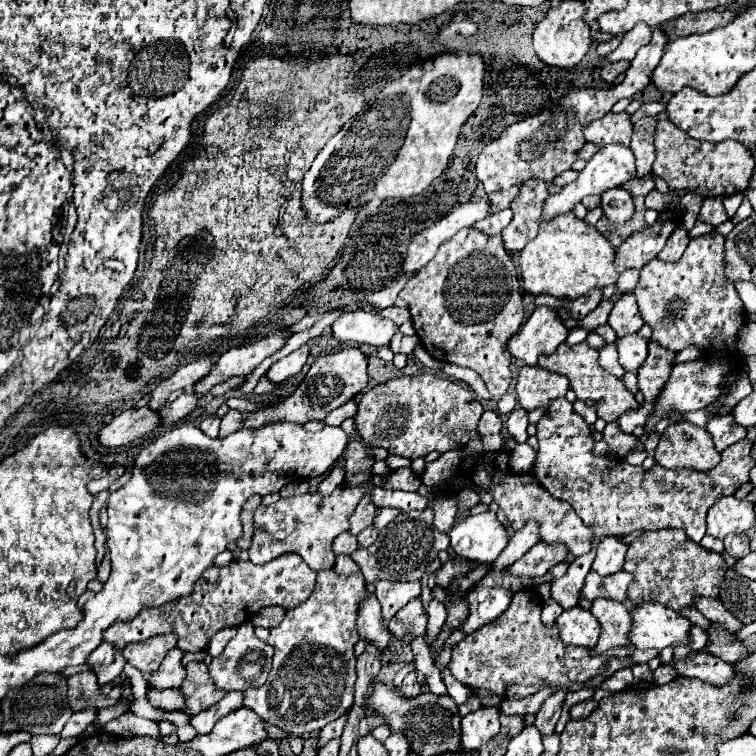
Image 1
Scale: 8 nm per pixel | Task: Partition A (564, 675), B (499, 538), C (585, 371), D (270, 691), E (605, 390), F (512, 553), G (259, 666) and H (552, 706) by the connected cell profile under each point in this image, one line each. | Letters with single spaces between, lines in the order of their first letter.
A
B
C E
D
F
G
H

